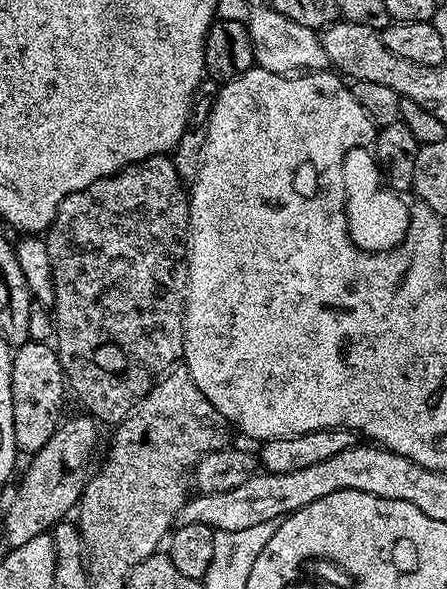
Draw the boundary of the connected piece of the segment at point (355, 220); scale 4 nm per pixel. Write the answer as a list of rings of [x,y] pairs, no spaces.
[[[372,152],[347,153],[342,165],[342,183],[347,233],[357,248],[383,255],[406,242],[408,227],[411,226],[410,206],[400,194],[383,186],[382,170]]]

